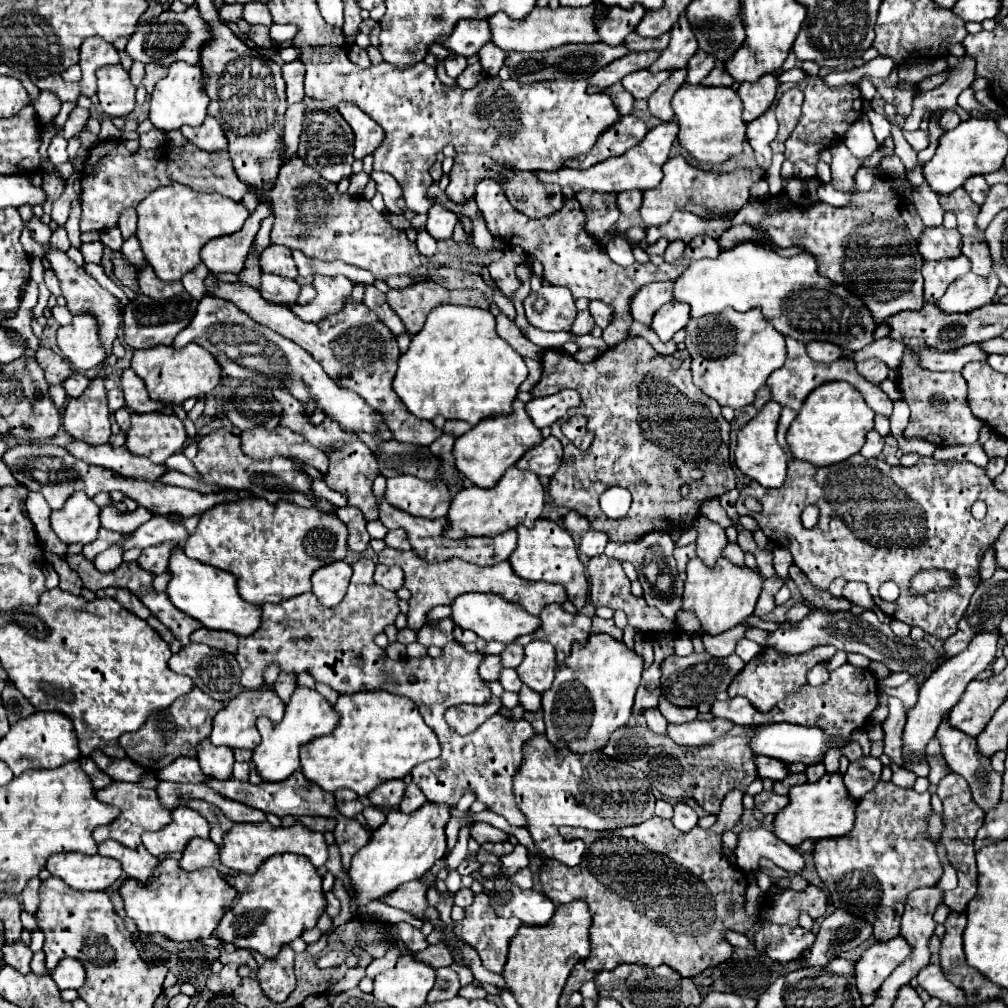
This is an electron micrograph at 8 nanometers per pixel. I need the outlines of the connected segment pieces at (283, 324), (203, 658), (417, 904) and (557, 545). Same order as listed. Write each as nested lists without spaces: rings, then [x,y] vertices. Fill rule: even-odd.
[[[208,274],[206,278],[206,292],[214,294],[216,298],[230,300],[242,312],[252,316],[252,320],[258,320],[258,324],[286,336],[288,340],[296,342],[304,350],[312,352],[312,356],[320,360],[320,366],[324,368],[324,372],[328,372],[328,376],[332,376],[332,380],[336,380],[336,384],[340,384],[342,388],[352,388],[358,396],[364,398],[364,402],[372,410],[384,416],[384,422],[390,426],[398,442],[428,446],[442,434],[442,430],[438,430],[430,420],[420,420],[412,416],[408,408],[404,408],[404,402],[392,390],[392,380],[396,376],[398,358],[400,358],[396,338],[380,320],[372,320],[378,316],[372,310],[368,310],[362,302],[354,302],[348,296],[340,312],[326,316],[316,324],[310,324],[300,320],[294,312],[290,312],[288,306],[268,304],[256,288],[246,288],[246,284],[238,284],[238,282],[236,284],[222,282],[214,274]]]
[[[190,642],[190,644],[182,646],[182,650],[168,660],[168,666],[170,666],[170,670],[174,670],[178,674],[190,676],[194,686],[198,686],[208,696],[212,696],[214,700],[220,700],[224,704],[228,704],[234,696],[238,696],[244,690],[240,684],[240,666],[238,666],[236,658],[228,652],[220,652],[220,650],[210,648],[206,644]]]
[[[412,880],[412,884],[402,884],[400,888],[396,888],[396,892],[392,892],[392,896],[384,896],[384,900],[380,902],[410,912],[414,918],[426,920],[434,926],[434,930],[440,930],[446,924],[440,920],[436,908],[428,906],[426,890],[428,888],[420,880]]]
[[[536,520],[534,528],[520,526],[516,530],[518,530],[518,548],[510,556],[510,564],[516,570],[516,574],[526,580],[544,580],[544,582],[564,584],[568,592],[568,600],[574,602],[578,610],[582,610],[588,596],[588,580],[586,580],[584,564],[578,558],[578,550],[570,532],[560,528],[552,520]]]

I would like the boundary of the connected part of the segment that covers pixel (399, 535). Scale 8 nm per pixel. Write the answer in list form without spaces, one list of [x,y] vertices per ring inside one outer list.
[[[390,530],[388,536],[384,538],[386,546],[398,548],[398,550],[410,550],[410,542],[408,542],[408,534],[404,530]]]

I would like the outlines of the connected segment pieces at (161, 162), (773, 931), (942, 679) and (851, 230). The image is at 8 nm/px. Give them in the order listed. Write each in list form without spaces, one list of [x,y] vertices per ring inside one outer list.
[[[108,140],[108,142],[98,142],[86,160],[86,176],[82,178],[82,218],[80,218],[80,230],[104,230],[112,228],[118,224],[120,212],[128,206],[138,206],[150,192],[154,192],[160,186],[168,184],[184,184],[190,186],[196,192],[218,192],[224,194],[236,202],[242,200],[242,196],[248,192],[248,186],[238,180],[232,160],[226,150],[222,152],[204,152],[196,148],[194,144],[188,144],[184,148],[170,148],[170,146],[160,146],[158,152],[154,150],[138,150],[136,154],[130,154],[128,148],[120,140]]]
[[[764,920],[760,930],[754,934],[756,948],[778,962],[792,962],[802,958],[806,948],[810,948],[815,939],[815,934],[806,932],[800,926],[778,926],[770,924],[768,920]]]
[[[1000,630],[996,632],[980,632],[980,636],[976,636],[976,640],[972,640],[972,644],[968,644],[968,648],[964,652],[960,652],[958,656],[946,660],[920,688],[920,700],[916,702],[916,706],[912,710],[908,710],[908,718],[906,718],[906,728],[904,728],[904,760],[910,754],[924,754],[928,740],[936,734],[936,728],[942,720],[942,714],[950,712],[956,702],[960,700],[960,696],[964,694],[964,688],[968,686],[970,680],[974,680],[980,672],[984,672],[988,668],[990,662],[994,662],[996,658],[996,644],[1000,638]]]
[[[844,142],[836,144],[836,148],[830,148],[830,152],[832,152],[830,164],[831,184],[835,190],[853,193],[848,206],[836,208],[836,206],[830,206],[830,204],[820,204],[822,208],[806,208],[806,210],[800,210],[800,208],[790,208],[790,210],[742,208],[730,220],[704,220],[700,216],[694,216],[692,212],[676,210],[668,224],[664,224],[660,228],[648,228],[646,230],[646,240],[648,240],[648,244],[654,244],[662,236],[662,238],[668,238],[668,240],[682,240],[684,244],[688,244],[692,238],[696,238],[700,234],[706,234],[706,236],[712,236],[712,238],[720,240],[720,236],[724,234],[726,228],[736,226],[736,224],[750,224],[752,228],[760,228],[760,232],[764,232],[764,236],[770,238],[770,240],[752,240],[756,244],[778,246],[778,248],[786,248],[786,244],[798,244],[806,252],[814,254],[820,274],[828,276],[834,284],[840,284],[840,286],[846,286],[848,290],[852,290],[860,300],[864,300],[864,304],[868,304],[868,310],[872,312],[872,316],[876,316],[878,322],[882,322],[888,316],[894,316],[902,310],[920,310],[924,306],[924,296],[922,296],[924,290],[922,290],[922,276],[920,276],[920,268],[924,264],[924,258],[920,256],[920,252],[916,248],[916,240],[912,238],[906,224],[902,222],[902,216],[900,216],[902,198],[894,190],[892,180],[890,178],[880,178],[878,182],[874,182],[872,190],[855,191],[852,176],[861,167],[861,161],[850,154],[850,150],[844,146]]]

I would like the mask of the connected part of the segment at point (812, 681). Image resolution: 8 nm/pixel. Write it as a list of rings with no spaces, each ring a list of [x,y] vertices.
[[[818,663],[807,674],[808,684],[818,686],[829,679],[829,673],[824,663]]]

